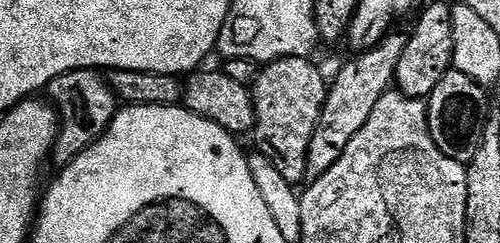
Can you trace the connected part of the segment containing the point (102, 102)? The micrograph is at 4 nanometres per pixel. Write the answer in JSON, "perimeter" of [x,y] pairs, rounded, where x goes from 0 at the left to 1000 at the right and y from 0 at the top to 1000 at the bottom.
{"perimeter":[[[152,284],[134,292],[110,325],[94,358],[96,428],[114,453],[114,580],[106,593],[104,675],[128,687],[174,621],[218,531],[226,481],[238,444],[234,391],[218,354],[216,329],[196,288]]]}

